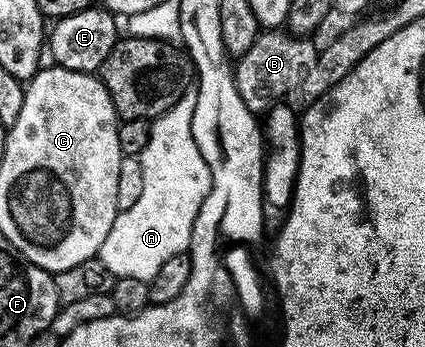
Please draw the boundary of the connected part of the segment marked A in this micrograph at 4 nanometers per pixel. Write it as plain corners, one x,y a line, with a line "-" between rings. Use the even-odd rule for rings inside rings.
187,91
171,109
153,118
148,147
144,147
140,158
144,167
144,188
140,190
140,199
136,199
133,207
119,212
112,223
112,231
108,231
98,249
97,260
102,261
115,278
127,277
149,282
156,271
164,267
164,262
172,259
172,255
189,250
196,215
200,215
200,207
210,190
210,168
208,163
204,163
204,155
200,155
200,147
196,147
196,139
192,139
192,111
196,111
196,99
193,92

